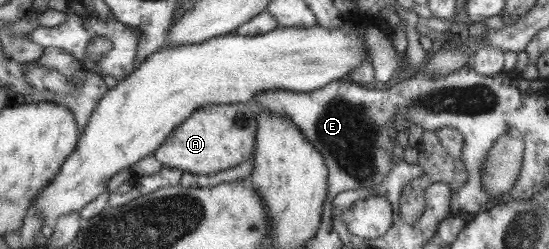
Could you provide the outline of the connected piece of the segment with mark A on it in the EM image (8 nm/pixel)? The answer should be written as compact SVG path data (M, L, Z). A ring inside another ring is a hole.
M251 100L198 107L167 136L154 156L163 166L199 175L214 174L235 167L254 156L257 130L255 115L257 112Z

